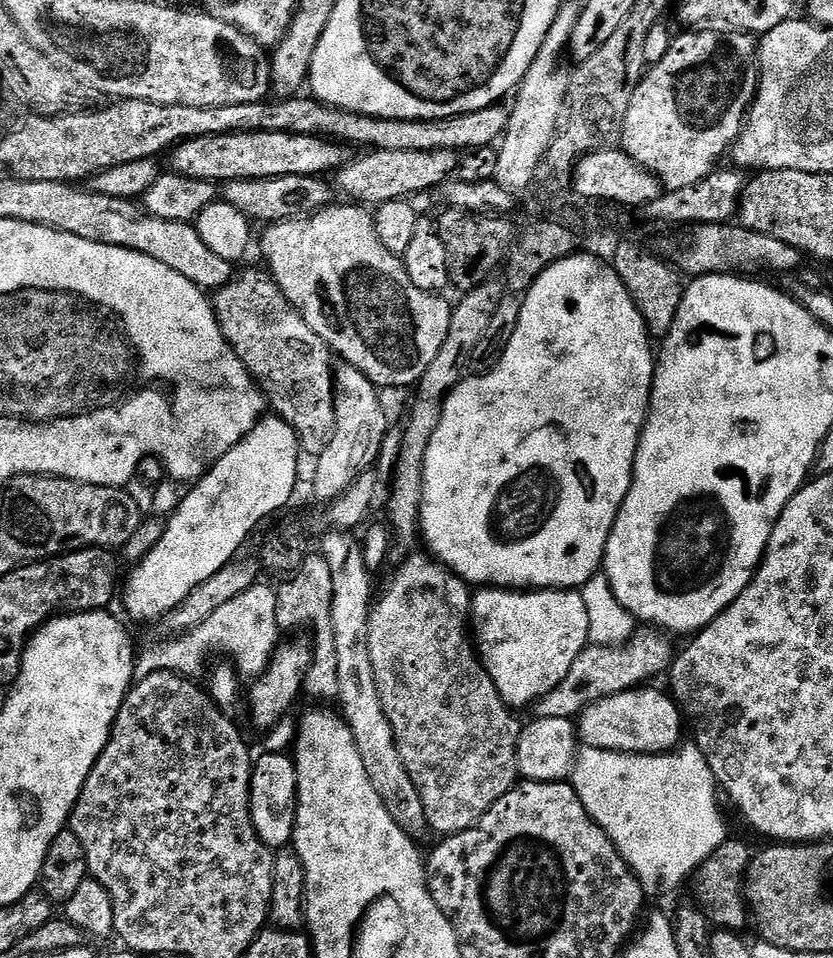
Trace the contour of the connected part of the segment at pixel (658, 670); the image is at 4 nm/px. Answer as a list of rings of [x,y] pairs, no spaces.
[[[637,630],[632,633],[625,644],[598,648],[585,648],[578,658],[574,658],[574,666],[566,673],[566,678],[550,694],[537,700],[534,705],[535,719],[566,718],[572,720],[588,709],[591,704],[599,700],[610,698],[614,694],[628,692],[631,688],[638,688],[649,683],[651,676],[660,676],[669,671],[674,659],[672,644],[667,635],[656,630]]]

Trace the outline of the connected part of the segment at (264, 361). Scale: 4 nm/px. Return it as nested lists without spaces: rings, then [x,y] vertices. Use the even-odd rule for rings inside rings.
[[[267,271],[233,275],[228,283],[215,289],[214,307],[225,342],[248,369],[271,411],[294,430],[305,457],[319,456],[336,425],[332,401],[334,356],[328,345],[306,326]]]

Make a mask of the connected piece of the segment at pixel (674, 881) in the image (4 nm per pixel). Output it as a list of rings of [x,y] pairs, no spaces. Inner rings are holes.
[[[695,746],[684,747],[677,747],[671,752],[662,752],[659,756],[638,756],[626,752],[607,752],[597,748],[584,748],[577,755],[576,764],[572,767],[572,775],[570,777],[572,789],[576,791],[582,806],[586,806],[586,810],[592,816],[592,819],[595,820],[597,826],[612,839],[614,846],[620,852],[620,856],[628,864],[628,869],[638,878],[645,897],[648,898],[652,898],[652,896],[668,896],[671,892],[678,891],[683,884],[685,887],[700,864],[706,862],[706,858],[710,858],[710,854],[714,854],[714,850],[718,850],[718,846],[722,846],[722,842],[729,839],[730,836],[727,826],[724,825],[724,816],[720,813],[720,804],[716,801],[718,785],[716,779],[712,777],[712,771],[702,754],[702,750]]]

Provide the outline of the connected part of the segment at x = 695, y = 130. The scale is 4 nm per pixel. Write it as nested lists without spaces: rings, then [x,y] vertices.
[[[704,26],[699,30],[684,30],[681,36],[677,35],[672,41],[670,50],[658,61],[651,65],[643,74],[643,79],[633,89],[633,96],[630,98],[630,106],[626,112],[624,124],[621,126],[621,136],[619,143],[622,150],[636,164],[640,164],[647,172],[653,172],[660,179],[661,185],[667,190],[682,190],[682,186],[690,186],[702,178],[706,178],[721,163],[720,155],[727,153],[732,147],[732,143],[740,136],[740,129],[743,128],[749,108],[752,106],[752,99],[756,96],[758,87],[758,44],[751,35],[735,30],[723,30],[719,32],[719,27]]]

